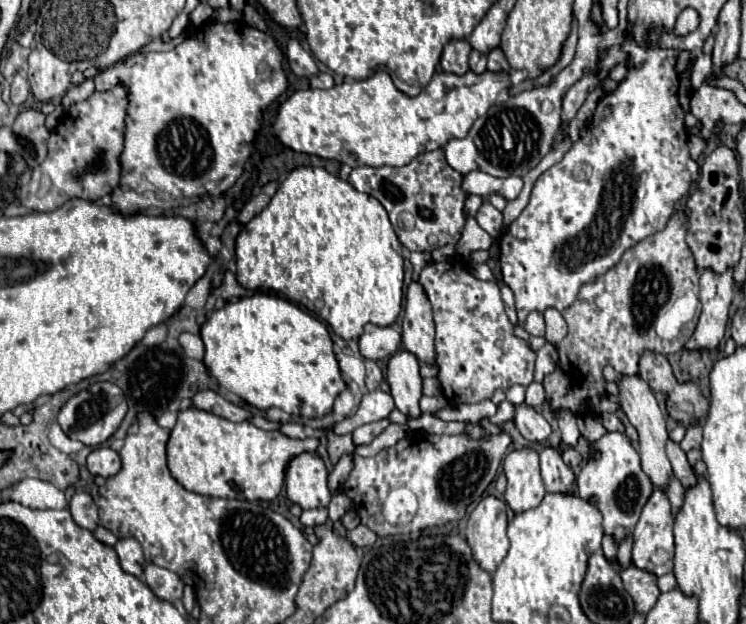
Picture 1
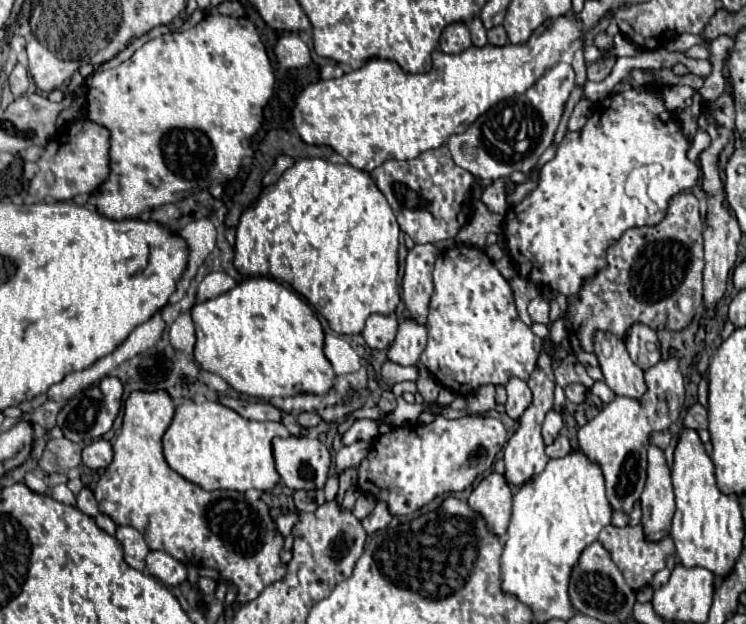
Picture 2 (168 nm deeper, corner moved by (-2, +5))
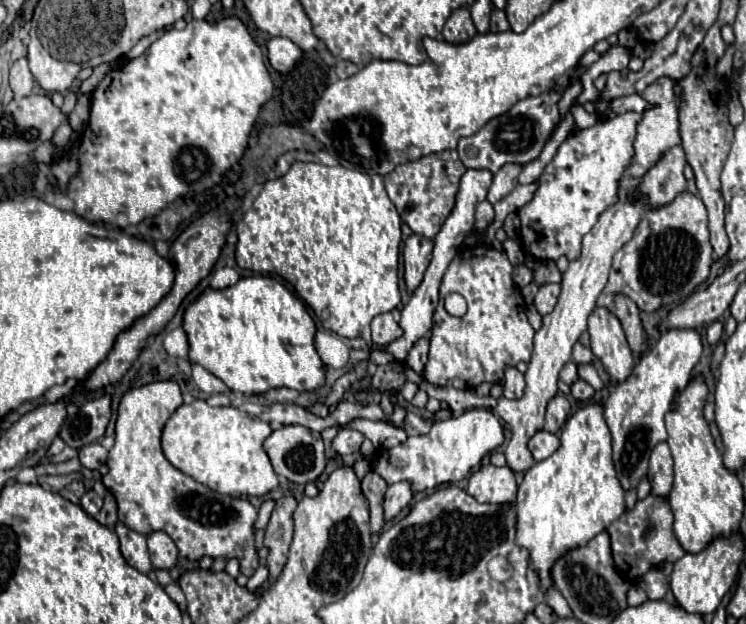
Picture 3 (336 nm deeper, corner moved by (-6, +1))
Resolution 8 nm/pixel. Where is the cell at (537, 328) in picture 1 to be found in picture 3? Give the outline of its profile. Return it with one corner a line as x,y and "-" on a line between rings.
542,284
536,298
534,298
534,304
538,308
538,312
544,316
548,314
548,310
552,310
552,306
556,304
556,298
560,294
560,284

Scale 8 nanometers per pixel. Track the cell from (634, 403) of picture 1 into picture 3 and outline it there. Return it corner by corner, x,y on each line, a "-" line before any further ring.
596,306
588,318
590,350
602,360
614,382
624,382
632,374
634,358
626,342
620,320
602,306

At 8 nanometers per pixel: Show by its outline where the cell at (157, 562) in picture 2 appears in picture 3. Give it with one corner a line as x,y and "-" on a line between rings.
152,532
146,536
148,552
154,568
172,568
178,560
178,548
166,532

